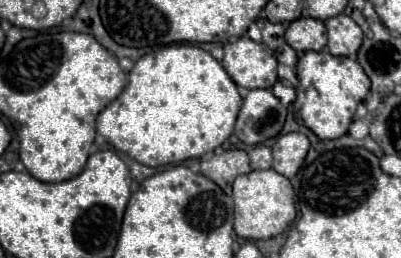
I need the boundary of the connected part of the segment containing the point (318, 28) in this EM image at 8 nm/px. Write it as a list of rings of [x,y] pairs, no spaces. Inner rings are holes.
[[[311,16],[297,18],[289,24],[289,28],[285,32],[285,40],[297,52],[323,50],[327,46],[325,24],[321,20],[311,18]]]

